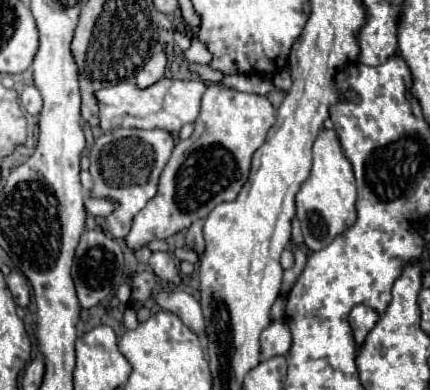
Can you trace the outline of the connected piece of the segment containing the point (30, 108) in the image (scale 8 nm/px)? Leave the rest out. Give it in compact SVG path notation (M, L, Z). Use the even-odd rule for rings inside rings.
M28 85L24 87L22 95L20 95L20 103L22 107L30 113L30 115L38 115L42 111L42 97L40 97L40 91L34 87L34 85Z

